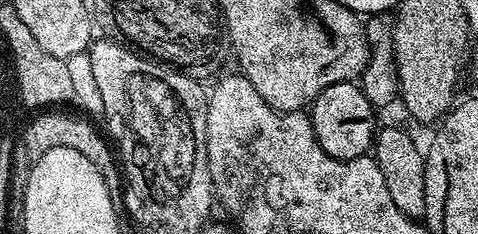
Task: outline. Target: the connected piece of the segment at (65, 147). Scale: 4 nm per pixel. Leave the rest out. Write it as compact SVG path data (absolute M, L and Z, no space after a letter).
M45 110L43 113L37 114L35 118L23 128L22 138L18 143L23 158L25 155L28 161L35 161L45 158L49 153L71 153L73 156L90 161L90 165L94 165L94 169L98 169L98 173L102 173L102 181L106 181L106 189L110 193L110 197L117 201L123 200L122 197L124 191L126 192L126 187L122 182L122 171L118 166L117 156L114 154L109 140L105 138L103 134L100 136L99 133L96 132L94 124L87 123L86 120L79 119L76 115L67 115L64 111L67 110Z

